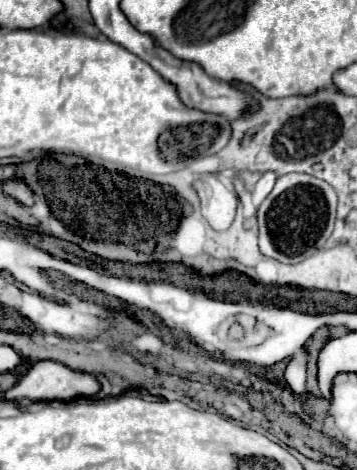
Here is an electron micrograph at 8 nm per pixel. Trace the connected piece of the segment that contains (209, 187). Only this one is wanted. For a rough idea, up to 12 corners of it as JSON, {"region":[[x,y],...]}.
{"region":[[215,174],[195,182],[201,212],[215,230],[235,218],[237,194]]}

